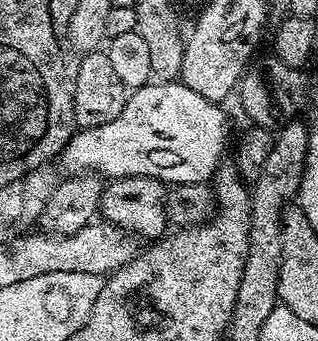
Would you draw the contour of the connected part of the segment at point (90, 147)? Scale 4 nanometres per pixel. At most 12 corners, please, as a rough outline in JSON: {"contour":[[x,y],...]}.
{"contour":[[180,80],[75,132],[67,175],[207,183],[227,117]]}

